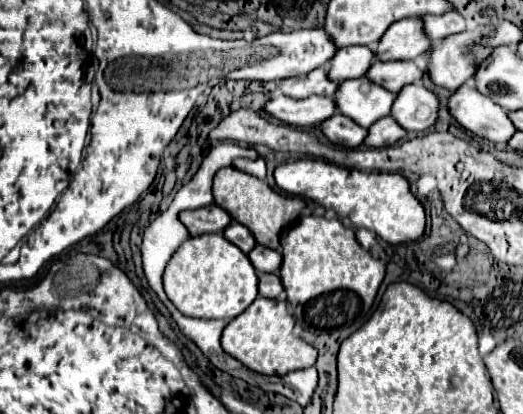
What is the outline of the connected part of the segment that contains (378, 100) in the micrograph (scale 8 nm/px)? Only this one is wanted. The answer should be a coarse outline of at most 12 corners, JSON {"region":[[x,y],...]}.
{"region":[[367,77],[343,81],[337,109],[361,127],[387,117],[395,93]]}

